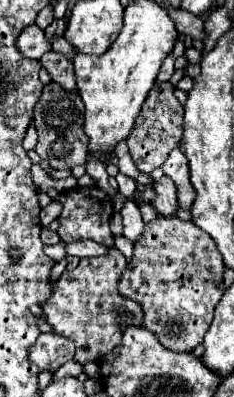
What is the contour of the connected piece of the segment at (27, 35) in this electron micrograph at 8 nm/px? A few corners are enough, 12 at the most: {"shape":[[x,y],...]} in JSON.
{"shape":[[28,25],[16,39],[18,51],[40,59],[50,43],[44,31]]}

